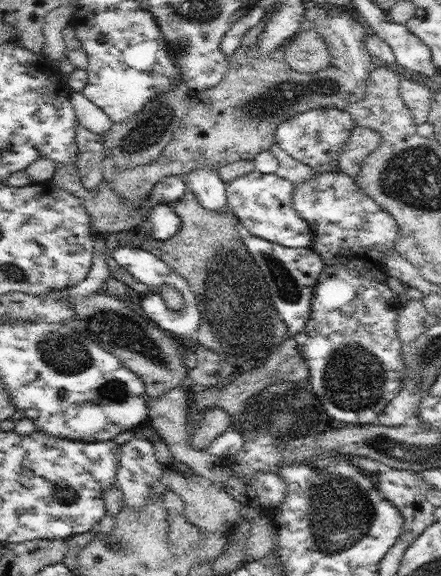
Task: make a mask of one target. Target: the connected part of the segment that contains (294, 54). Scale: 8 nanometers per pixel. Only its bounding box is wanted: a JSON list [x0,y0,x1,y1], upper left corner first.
[285,33,331,73]

